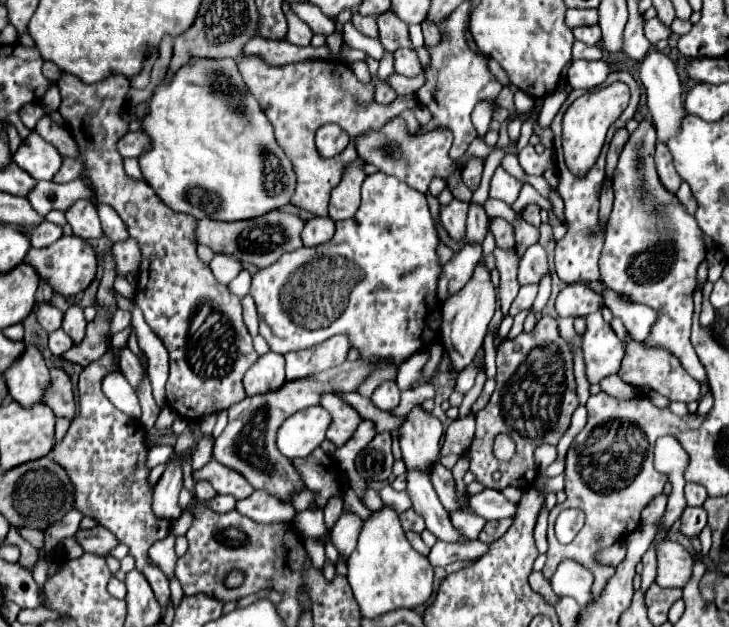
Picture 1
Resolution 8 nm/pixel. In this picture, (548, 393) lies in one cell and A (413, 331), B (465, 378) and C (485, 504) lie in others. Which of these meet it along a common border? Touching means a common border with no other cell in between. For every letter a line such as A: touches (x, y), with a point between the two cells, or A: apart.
A: apart
B: apart
C: touches (493, 488)

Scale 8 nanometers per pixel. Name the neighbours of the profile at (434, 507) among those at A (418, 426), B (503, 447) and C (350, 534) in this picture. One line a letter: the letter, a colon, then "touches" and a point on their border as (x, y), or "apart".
A: touches (419, 469)
B: apart
C: apart

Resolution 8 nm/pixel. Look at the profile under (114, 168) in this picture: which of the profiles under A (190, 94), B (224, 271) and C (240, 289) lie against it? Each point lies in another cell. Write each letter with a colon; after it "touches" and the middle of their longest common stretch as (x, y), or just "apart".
A: touches (168, 205)
B: touches (215, 277)
C: touches (233, 293)

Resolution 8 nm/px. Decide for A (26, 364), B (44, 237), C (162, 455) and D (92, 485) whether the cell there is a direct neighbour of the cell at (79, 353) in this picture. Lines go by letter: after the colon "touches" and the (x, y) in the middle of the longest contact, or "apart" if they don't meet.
A: apart
B: apart
C: apart
D: touches (94, 361)

